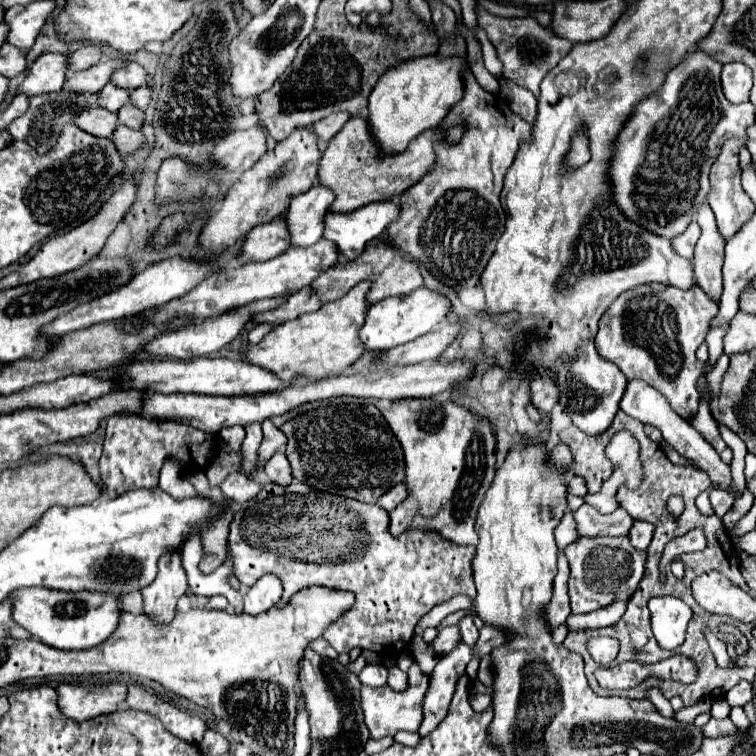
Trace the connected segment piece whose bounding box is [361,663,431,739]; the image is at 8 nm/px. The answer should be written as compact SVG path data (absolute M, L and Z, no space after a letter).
M417 663L409 667L409 685L405 691L393 691L389 685L383 687L363 687L361 701L363 701L363 713L365 723L371 731L373 739L381 739L385 735L395 735L397 731L419 731L419 725L423 721L423 699L427 693L427 687L431 683L431 673L423 673Z

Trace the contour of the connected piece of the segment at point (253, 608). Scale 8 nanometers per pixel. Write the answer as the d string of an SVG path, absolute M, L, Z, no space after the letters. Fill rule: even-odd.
M263 575L247 593L245 593L245 613L259 615L271 609L281 601L283 587L275 575Z

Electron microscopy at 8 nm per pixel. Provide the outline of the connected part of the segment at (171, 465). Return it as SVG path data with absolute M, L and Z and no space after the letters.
M169 459L163 469L161 469L161 479L159 479L159 489L167 491L169 495L173 495L175 499L185 499L185 497L196 496L193 485L187 481L187 477L183 475L181 467L177 461Z

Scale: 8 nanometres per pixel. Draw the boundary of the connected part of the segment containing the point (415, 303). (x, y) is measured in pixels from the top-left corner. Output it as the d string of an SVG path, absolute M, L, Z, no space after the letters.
M421 287L419 291L413 291L413 295L403 295L403 297L387 297L375 305L371 305L367 309L367 317L365 317L365 323L359 331L359 339L365 347L365 353L369 351L375 351L375 353L381 353L381 351L389 351L397 345L403 345L403 343L409 343L425 333L429 333L437 323L443 323L447 319L447 313L449 313L449 299L435 293L435 291L429 291L427 287Z

